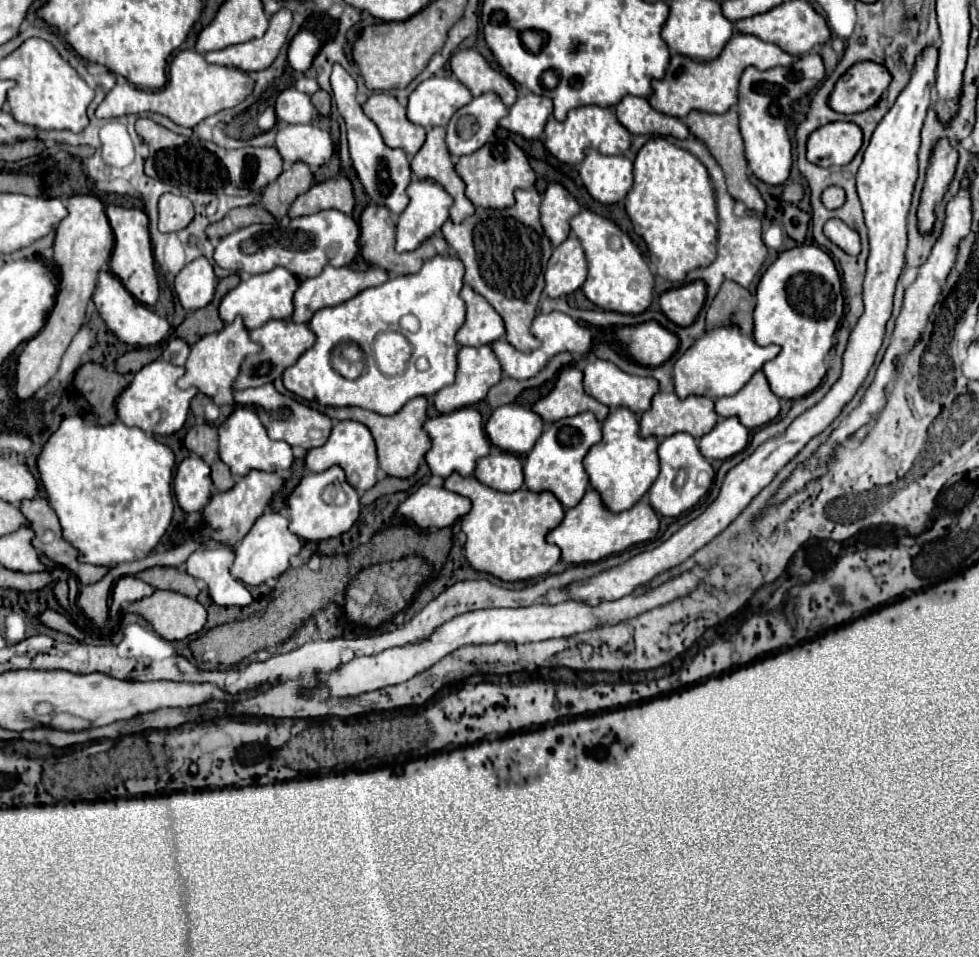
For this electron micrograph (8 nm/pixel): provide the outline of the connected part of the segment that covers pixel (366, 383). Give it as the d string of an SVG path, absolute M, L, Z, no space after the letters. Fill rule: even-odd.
M434 256L432 260L424 262L420 272L416 274L392 276L382 286L368 288L338 306L318 310L308 322L308 328L316 334L316 342L292 366L284 370L284 386L296 396L320 402L322 406L360 406L384 416L396 414L408 400L416 396L432 396L444 386L450 386L456 374L458 352L454 334L464 324L466 312L464 300L460 298L462 278L464 266L456 256ZM386 330L404 334L412 346L412 356L408 360L406 372L394 378L384 378L378 366L370 366L372 340L378 332ZM346 342L360 344L368 358L366 372L356 380L342 378L330 366L332 350ZM422 358L428 362L428 366L424 370L418 370L416 362L420 362Z

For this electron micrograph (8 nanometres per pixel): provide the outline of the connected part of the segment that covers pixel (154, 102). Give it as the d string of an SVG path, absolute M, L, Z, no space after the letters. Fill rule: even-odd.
M194 50L178 52L170 66L168 66L168 82L160 90L140 90L126 80L118 80L118 84L106 94L102 104L96 108L96 118L116 118L124 114L140 114L140 112L158 112L168 116L172 122L184 128L192 128L204 118L218 114L220 110L234 108L252 92L254 80L236 70L226 66L208 64L202 54Z

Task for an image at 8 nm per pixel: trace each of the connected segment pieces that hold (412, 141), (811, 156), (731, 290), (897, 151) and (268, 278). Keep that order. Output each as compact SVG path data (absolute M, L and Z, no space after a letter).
M400 90L372 94L362 104L362 110L378 126L384 142L390 148L400 148L408 156L414 156L426 140L426 130L422 126L412 124L406 118L406 107L410 94L406 96L404 102L400 102L394 96L394 92L400 92Z
M830 122L816 128L806 140L808 162L830 168L846 166L862 146L862 130L852 122Z
M724 282L708 308L706 330L714 330L718 326L736 326L742 334L750 336L754 306L756 300L746 288L736 286L736 282Z
M934 46L926 48L924 54L920 54L912 80L908 86L900 92L894 106L888 110L888 114L880 120L876 126L870 144L864 152L864 160L860 164L860 170L856 174L856 188L858 196L864 208L868 238L870 238L870 256L868 256L868 272L864 280L864 314L856 322L856 326L850 332L848 346L844 350L844 370L838 382L830 388L830 392L810 410L806 410L802 416L798 416L782 434L766 440L760 444L748 458L744 458L740 464L736 464L724 478L718 498L692 522L682 526L676 534L672 534L666 542L662 542L658 548L642 552L634 556L632 560L606 570L586 582L574 582L568 588L570 598L586 602L596 606L600 600L618 600L622 596L628 596L634 592L636 586L648 584L654 576L660 572L684 562L690 558L696 550L700 550L704 544L708 544L714 536L718 536L748 504L750 500L766 488L774 476L820 432L824 432L842 412L842 408L852 400L852 396L862 386L864 378L868 376L868 370L872 368L876 354L882 346L886 322L892 312L892 296L896 288L896 280L904 268L904 250L906 250L906 216L910 210L910 200L914 192L914 184L918 178L918 148L920 148L920 130L922 122L926 118L926 110L930 106L930 88L934 84L934 72L938 62L938 50Z
M276 266L270 272L250 276L246 280L242 280L236 288L232 288L222 298L222 302L220 302L220 318L224 320L224 324L232 324L236 316L242 316L246 330L260 328L268 320L286 320L294 312L292 296L296 292L296 288L298 288L298 278L292 272L288 272L288 270L280 268L280 266Z

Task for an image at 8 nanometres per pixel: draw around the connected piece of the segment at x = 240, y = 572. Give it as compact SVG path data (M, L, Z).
M268 512L268 514L262 514L252 530L242 538L242 542L234 548L236 552L236 560L234 564L230 566L230 574L236 578L236 580L242 580L244 584L250 584L250 586L256 586L256 584L262 584L264 580L268 578L278 578L280 574L284 574L290 566L290 556L298 554L302 548L300 540L296 534L292 534L288 530L288 518L284 518L282 514L278 512Z

